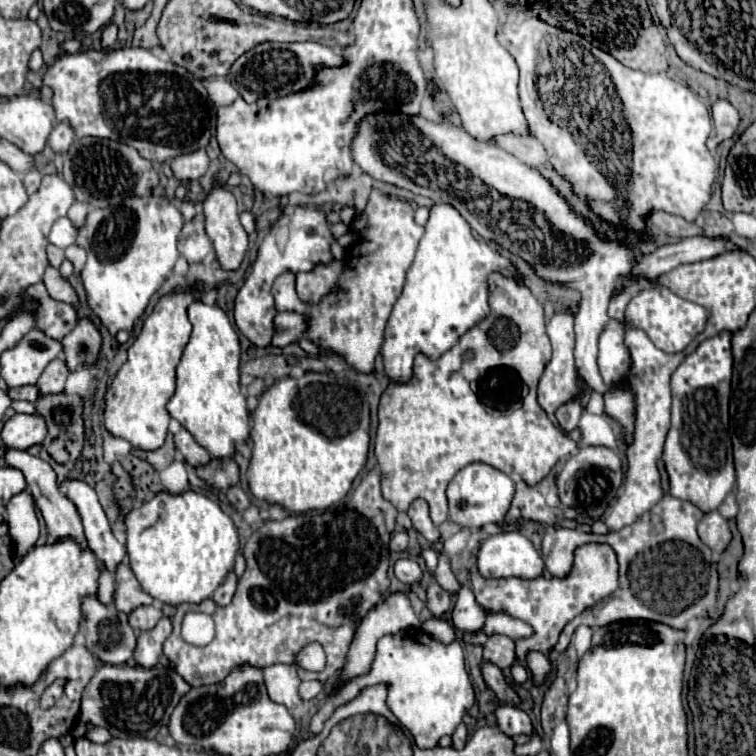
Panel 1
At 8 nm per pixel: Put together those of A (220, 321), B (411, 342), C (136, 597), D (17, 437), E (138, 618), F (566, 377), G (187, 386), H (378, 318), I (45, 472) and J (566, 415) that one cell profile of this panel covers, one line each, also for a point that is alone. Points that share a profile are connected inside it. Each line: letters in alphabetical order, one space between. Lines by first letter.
A G
B
C
D
E
F
H
I
J

